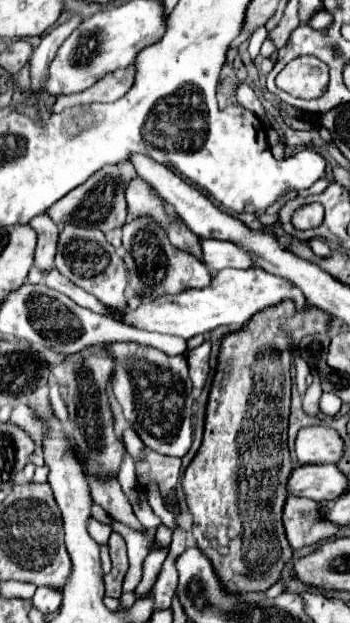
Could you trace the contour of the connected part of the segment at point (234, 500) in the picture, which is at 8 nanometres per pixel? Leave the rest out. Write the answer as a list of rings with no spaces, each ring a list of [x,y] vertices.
[[[282,301],[270,309],[256,313],[248,327],[224,337],[218,357],[218,373],[210,391],[206,409],[204,441],[182,479],[182,493],[192,513],[192,535],[196,545],[210,559],[218,581],[228,593],[264,593],[270,589],[282,567],[292,559],[292,549],[286,541],[282,527],[282,507],[288,497],[286,481],[290,477],[290,453],[286,443],[288,413],[290,413],[290,363],[292,341],[300,341],[304,335],[328,333],[330,315],[306,305],[306,309],[294,309],[294,301]]]

